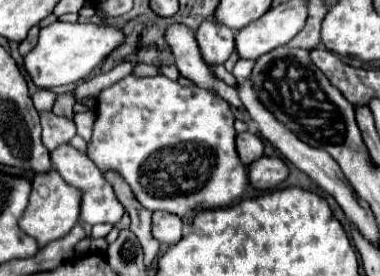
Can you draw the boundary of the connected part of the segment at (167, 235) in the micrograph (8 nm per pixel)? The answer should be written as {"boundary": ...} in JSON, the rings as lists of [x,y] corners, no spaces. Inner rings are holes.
{"boundary":[[[155,211],[153,213],[153,237],[161,243],[175,245],[183,237],[183,221],[177,215],[171,215],[167,211]]]}

